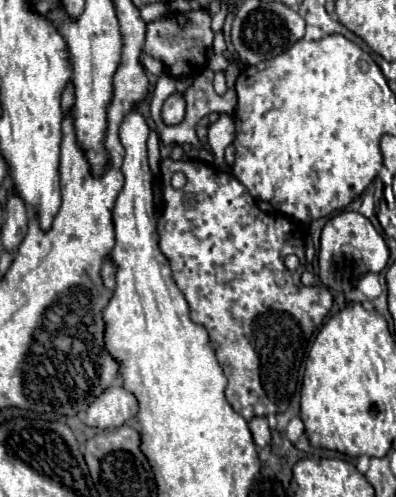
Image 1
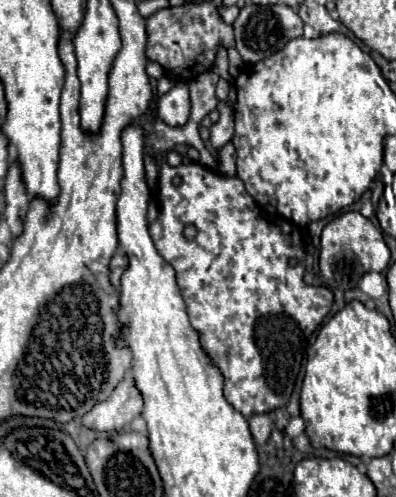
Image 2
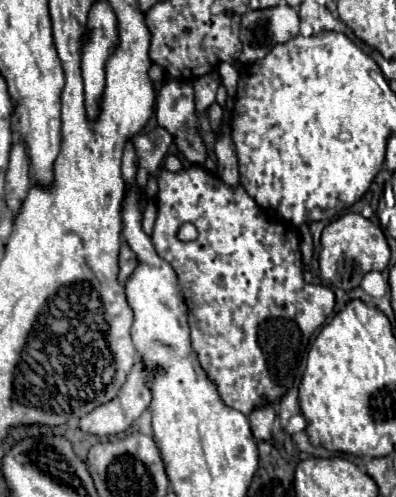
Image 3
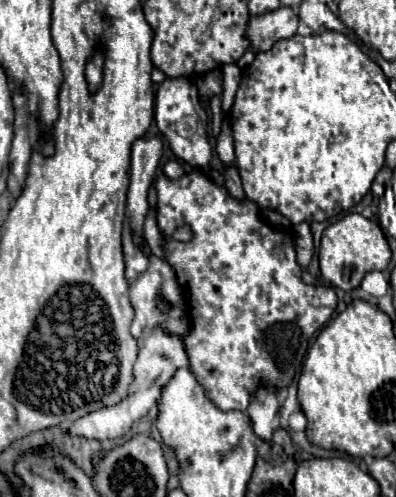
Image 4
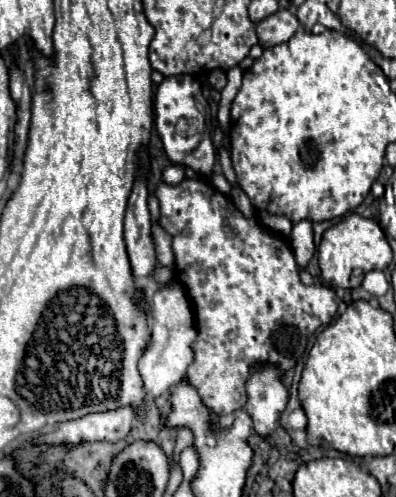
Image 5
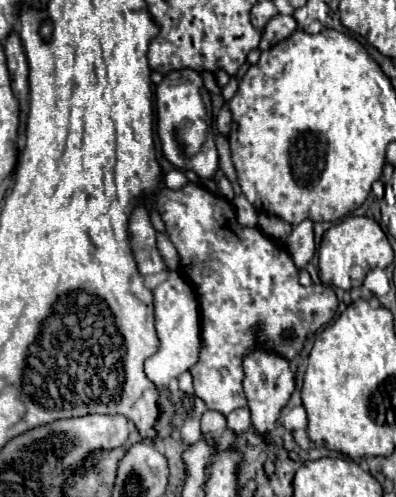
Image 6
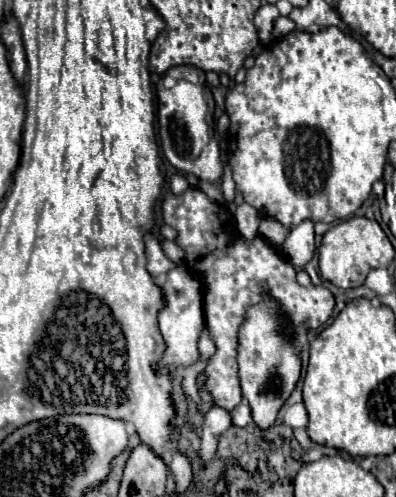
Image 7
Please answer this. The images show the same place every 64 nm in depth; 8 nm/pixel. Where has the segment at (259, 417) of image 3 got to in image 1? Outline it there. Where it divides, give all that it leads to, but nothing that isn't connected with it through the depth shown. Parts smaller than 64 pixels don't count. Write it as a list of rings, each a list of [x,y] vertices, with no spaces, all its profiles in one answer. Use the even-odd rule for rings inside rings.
[[[254,418],[254,420],[250,420],[250,430],[252,430],[256,446],[264,448],[264,446],[270,444],[270,428],[268,428],[266,418]]]

